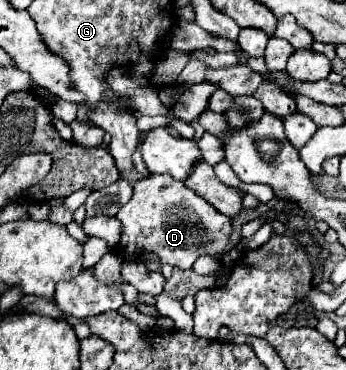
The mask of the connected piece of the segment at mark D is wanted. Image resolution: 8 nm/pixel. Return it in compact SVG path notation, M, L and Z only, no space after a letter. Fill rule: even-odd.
M151 174L135 182L131 200L119 208L117 218L123 224L121 246L115 250L123 260L139 258L143 252L157 252L161 262L179 266L183 270L191 268L193 262L205 252L215 256L223 252L231 224L229 216L217 212L215 206L205 202L183 182L175 180L169 174Z

